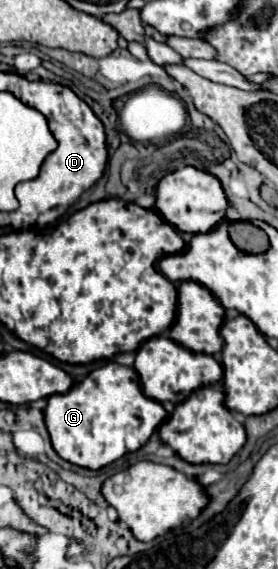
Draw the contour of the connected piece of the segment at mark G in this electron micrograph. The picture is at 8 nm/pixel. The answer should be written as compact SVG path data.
M108 363L92 371L64 395L50 395L44 415L56 453L86 469L100 469L142 449L168 419L168 411L160 403L144 397L140 375L120 363Z

